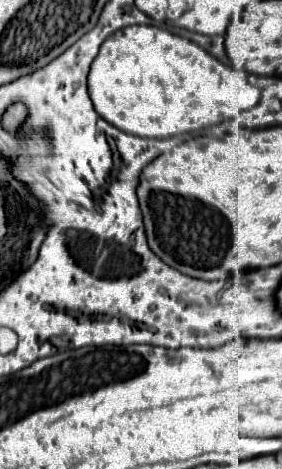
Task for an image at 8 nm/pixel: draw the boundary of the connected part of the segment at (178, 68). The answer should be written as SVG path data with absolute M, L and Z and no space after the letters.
M132 25L110 35L96 55L88 93L100 117L138 137L172 137L200 131L248 111L248 75L220 63L196 43L152 25Z

